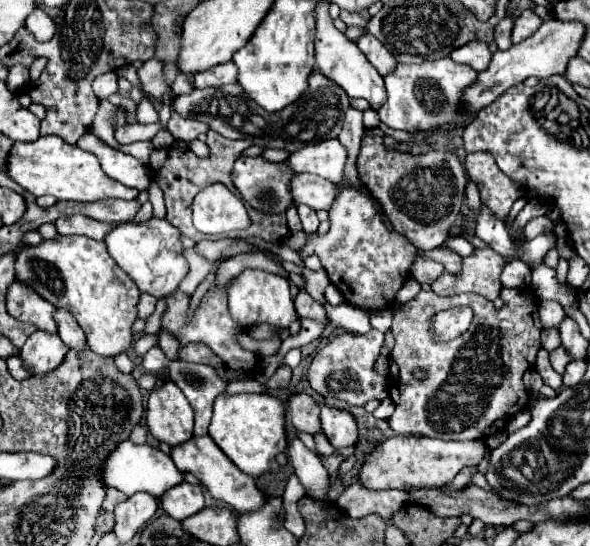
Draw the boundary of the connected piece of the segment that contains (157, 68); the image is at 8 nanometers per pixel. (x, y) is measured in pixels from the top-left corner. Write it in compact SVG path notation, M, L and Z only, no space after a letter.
M153 57L147 63L143 63L143 67L137 71L139 83L141 83L143 91L149 93L149 95L153 95L158 102L162 101L163 93L169 91L167 83L163 79L163 67L165 67L165 63L157 61Z

